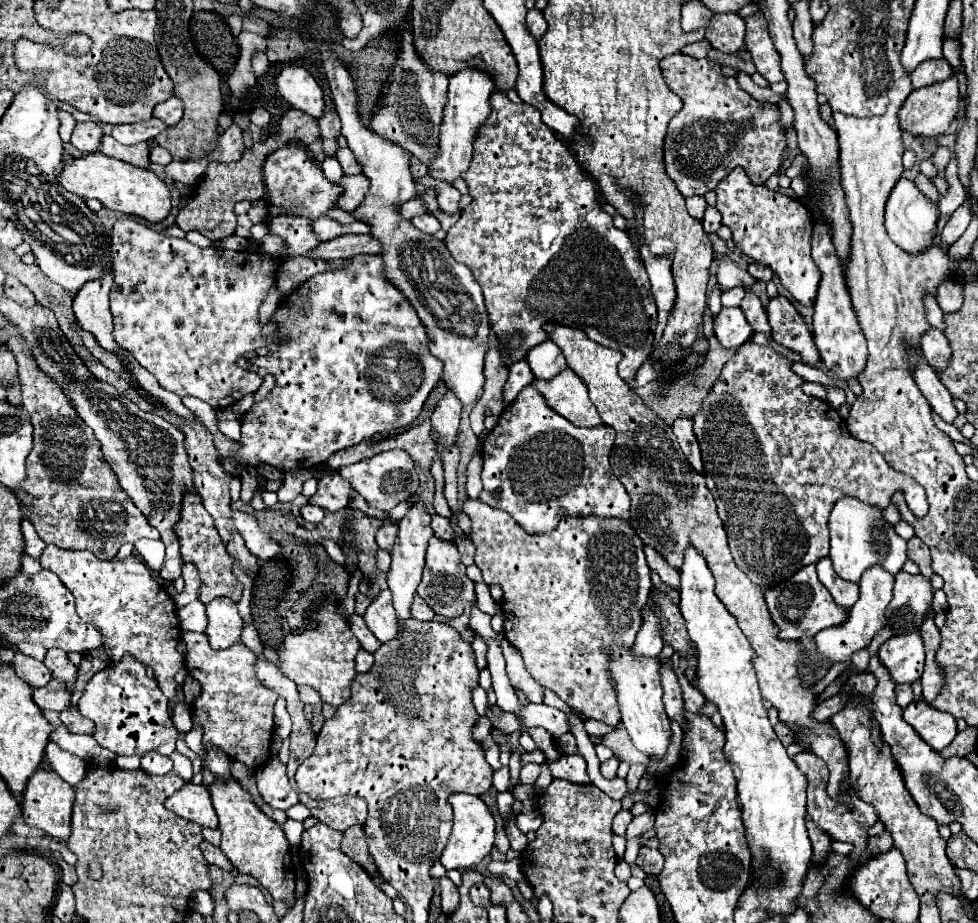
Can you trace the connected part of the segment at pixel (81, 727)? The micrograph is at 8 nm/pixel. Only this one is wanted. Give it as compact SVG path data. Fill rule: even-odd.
M68 709L68 711L60 713L60 719L68 727L70 733L88 733L90 735L94 731L94 723L90 719L84 719L80 715L80 711L76 711L76 709Z

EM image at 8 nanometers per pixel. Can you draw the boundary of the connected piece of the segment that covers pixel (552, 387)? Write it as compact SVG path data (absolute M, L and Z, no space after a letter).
M564 369L548 381L536 379L532 385L540 391L540 395L544 395L552 411L566 417L576 427L596 427L602 423L596 407L588 397L588 387L572 369Z

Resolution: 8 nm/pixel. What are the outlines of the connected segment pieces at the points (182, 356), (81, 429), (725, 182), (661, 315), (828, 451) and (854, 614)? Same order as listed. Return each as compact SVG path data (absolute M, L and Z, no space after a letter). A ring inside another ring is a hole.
M120 219L112 229L110 241L114 287L110 291L110 309L114 317L114 339L130 351L134 359L148 369L166 391L178 397L198 397L214 409L226 409L238 403L244 395L256 393L262 379L236 367L236 361L258 347L266 347L272 341L280 341L278 333L262 337L262 325L256 321L258 307L266 293L276 283L276 271L282 257L270 257L264 253L228 251L228 249L200 249L186 239L168 237L156 233L134 219Z
M20 331L18 345L20 353L16 355L16 363L22 407L28 411L34 425L34 447L26 459L26 479L22 483L22 489L32 495L32 503L24 505L24 509L40 539L60 549L92 551L98 559L114 559L124 543L136 543L142 537L160 539L158 531L150 527L120 489L92 429L78 417L56 383L36 367L36 361L22 353L22 349L30 351L30 347Z
M736 167L730 171L714 189L716 191L716 209L722 215L722 225L730 227L734 245L754 259L770 267L782 287L804 307L810 307L816 299L820 271L810 257L810 239L812 239L812 217L810 211L778 191L770 191L764 185L752 185L744 175L744 169Z
M646 245L640 247L640 257L644 261L646 273L650 277L650 285L652 285L652 295L656 299L656 307L658 307L658 329L656 329L656 339L662 337L662 331L666 327L666 319L674 307L674 299L676 299L676 289L674 289L674 279L672 279L672 271L668 259L670 257L654 257Z
M748 341L738 347L734 357L722 367L720 377L692 417L700 451L704 453L706 487L716 499L732 557L750 581L758 583L764 591L792 577L804 565L818 563L828 555L828 515L842 495L874 503L884 511L890 505L890 497L902 489L916 519L922 519L928 513L924 487L920 487L916 479L892 471L872 445L854 439L838 411L826 401L806 395L802 383L804 379L792 371L790 359L768 345Z
M872 565L870 569L864 571L862 579L858 581L860 599L850 609L846 623L844 625L836 625L836 627L828 627L828 629L824 629L824 631L820 631L816 635L818 655L824 661L830 661L830 663L836 663L836 661L844 661L846 663L846 661L850 661L852 653L864 649L872 641L872 637L886 625L884 611L886 611L886 605L892 599L892 583L894 583L894 577L888 571L884 571L884 567Z

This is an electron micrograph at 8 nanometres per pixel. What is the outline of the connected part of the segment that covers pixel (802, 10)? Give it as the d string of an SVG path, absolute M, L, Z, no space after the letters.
M800 1L800 3L794 3L792 9L796 11L796 19L794 19L794 39L796 39L796 45L798 45L798 51L800 55L804 57L804 61L808 61L812 57L812 19L810 19L810 13L808 13L808 1Z

